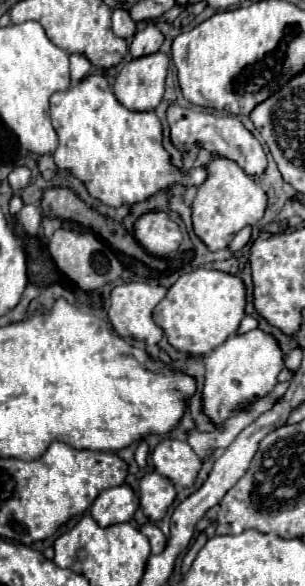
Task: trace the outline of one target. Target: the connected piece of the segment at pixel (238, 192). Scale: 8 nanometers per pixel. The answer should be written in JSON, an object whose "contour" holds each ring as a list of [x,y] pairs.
{"contour":[[[213,158],[205,164],[207,178],[197,188],[197,196],[193,200],[193,230],[207,244],[209,250],[221,250],[229,246],[233,236],[245,228],[257,224],[263,218],[267,206],[267,194],[263,188],[245,174],[233,160]]]}

